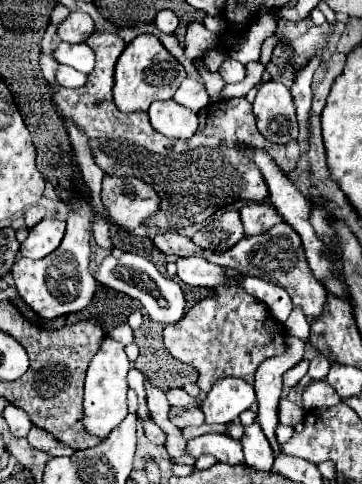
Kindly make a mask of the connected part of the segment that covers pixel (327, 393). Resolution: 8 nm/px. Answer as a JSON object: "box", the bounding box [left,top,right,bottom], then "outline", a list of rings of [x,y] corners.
{"box":[302,380,340,410],"outline":[[[326,380],[314,382],[314,384],[306,386],[306,390],[302,392],[302,408],[304,410],[336,406],[336,404],[340,404],[340,396],[338,396],[338,392],[334,392],[334,388]]]}

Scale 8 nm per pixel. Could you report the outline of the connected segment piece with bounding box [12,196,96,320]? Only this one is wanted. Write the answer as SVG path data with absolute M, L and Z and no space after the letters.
M86 196L66 200L70 208L66 218L66 234L62 244L42 260L26 260L20 258L14 264L12 276L20 298L42 318L56 318L70 312L80 312L86 308L94 296L96 282L88 270L90 264L90 236L92 236L92 208Z

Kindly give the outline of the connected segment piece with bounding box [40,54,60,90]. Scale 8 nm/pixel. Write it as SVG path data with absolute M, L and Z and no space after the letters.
M40 56L40 68L42 68L42 72L44 72L44 78L48 80L48 84L50 84L50 88L52 90L56 90L56 88L60 88L60 84L56 82L56 68L58 68L58 62L54 60L54 58L50 58L50 56Z

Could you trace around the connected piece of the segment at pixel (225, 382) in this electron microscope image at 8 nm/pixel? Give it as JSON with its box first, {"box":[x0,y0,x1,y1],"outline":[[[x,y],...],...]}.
{"box":[202,376,256,424],"outline":[[[226,376],[212,386],[212,390],[208,392],[202,404],[202,412],[208,424],[214,424],[214,422],[228,424],[242,410],[248,410],[254,402],[256,402],[256,392],[250,384],[234,376]]]}

